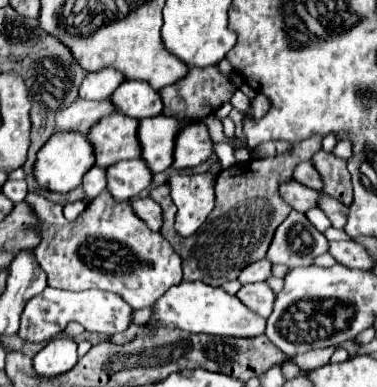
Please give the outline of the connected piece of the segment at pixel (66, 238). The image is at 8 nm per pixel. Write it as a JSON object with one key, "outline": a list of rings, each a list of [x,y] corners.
{"outline":[[[103,189],[73,223],[63,217],[59,203],[51,203],[39,193],[29,193],[25,201],[43,217],[43,241],[33,253],[47,273],[49,287],[67,291],[103,289],[119,295],[133,309],[143,309],[153,305],[171,285],[183,281],[181,257],[161,233],[147,229],[133,213],[131,201],[115,201]]]}

